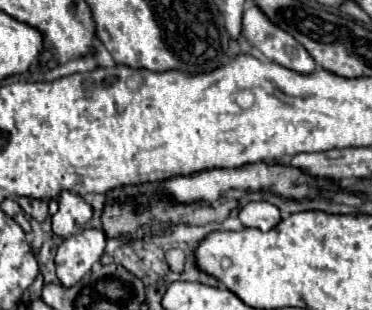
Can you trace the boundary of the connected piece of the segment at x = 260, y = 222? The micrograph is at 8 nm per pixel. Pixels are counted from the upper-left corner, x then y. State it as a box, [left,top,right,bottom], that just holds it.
[238,202,280,230]

